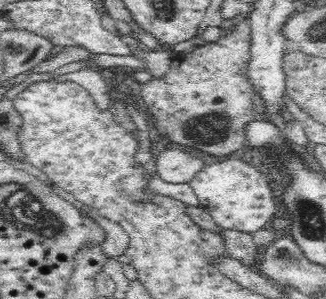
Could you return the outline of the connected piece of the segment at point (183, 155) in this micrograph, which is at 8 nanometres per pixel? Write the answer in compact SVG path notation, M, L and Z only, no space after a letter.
M166 143L154 160L154 169L167 183L188 183L204 167L204 161L182 145Z

